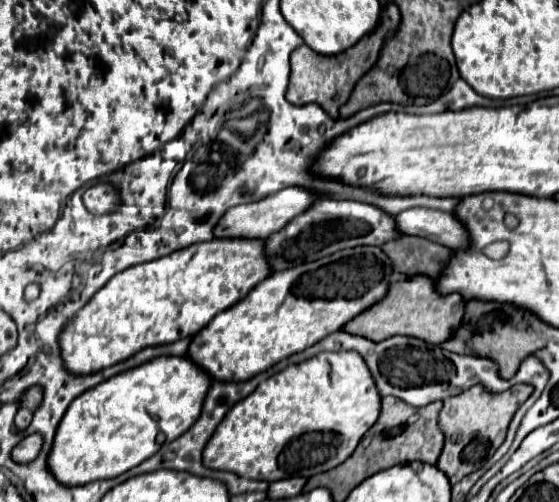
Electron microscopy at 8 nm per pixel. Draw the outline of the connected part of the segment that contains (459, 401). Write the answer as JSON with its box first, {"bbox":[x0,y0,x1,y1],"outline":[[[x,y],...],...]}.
{"bbox":[437,384,533,484],"outline":[[[517,384],[501,394],[485,394],[481,386],[473,386],[457,396],[443,400],[439,426],[441,426],[441,432],[445,434],[445,446],[443,446],[441,458],[437,460],[437,468],[447,474],[451,484],[459,482],[463,476],[481,468],[483,462],[495,454],[495,450],[505,440],[505,432],[511,422],[511,416],[515,414],[517,406],[531,396],[531,392],[533,388],[529,384]]]}

